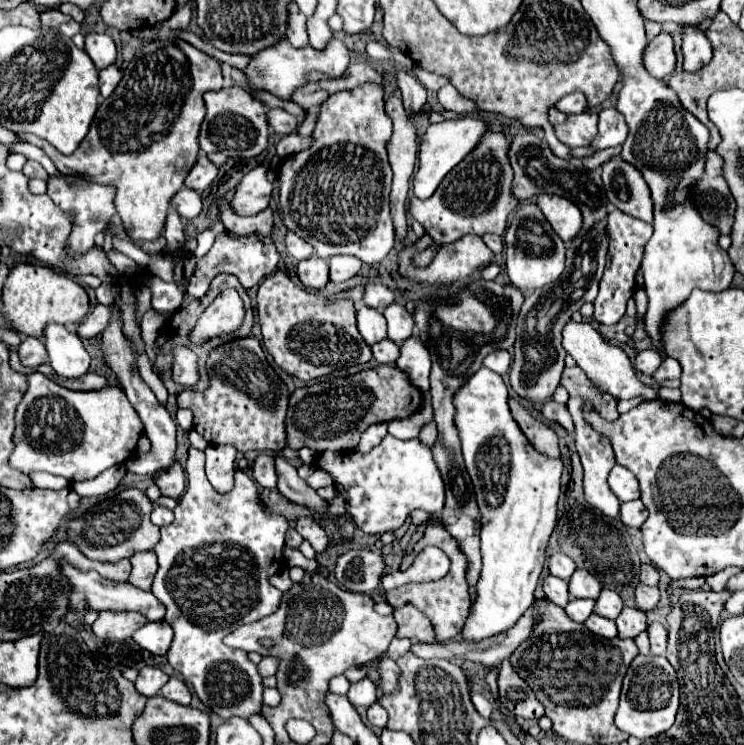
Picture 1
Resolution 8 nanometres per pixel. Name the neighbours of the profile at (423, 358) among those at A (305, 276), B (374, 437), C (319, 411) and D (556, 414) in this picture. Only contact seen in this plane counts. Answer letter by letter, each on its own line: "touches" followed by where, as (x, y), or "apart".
A: apart
B: apart
C: touches (409, 378)
D: apart

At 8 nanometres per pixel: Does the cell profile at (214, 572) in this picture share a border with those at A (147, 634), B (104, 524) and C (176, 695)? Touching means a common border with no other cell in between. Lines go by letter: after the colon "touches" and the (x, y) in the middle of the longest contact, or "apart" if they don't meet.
A: touches (172, 635)
B: touches (159, 538)
C: touches (187, 684)

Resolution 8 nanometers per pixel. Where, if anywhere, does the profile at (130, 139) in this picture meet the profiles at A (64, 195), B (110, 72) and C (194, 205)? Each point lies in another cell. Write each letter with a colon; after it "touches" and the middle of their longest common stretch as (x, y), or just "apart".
A: touches (98, 182)
B: touches (116, 85)
C: touches (173, 195)

